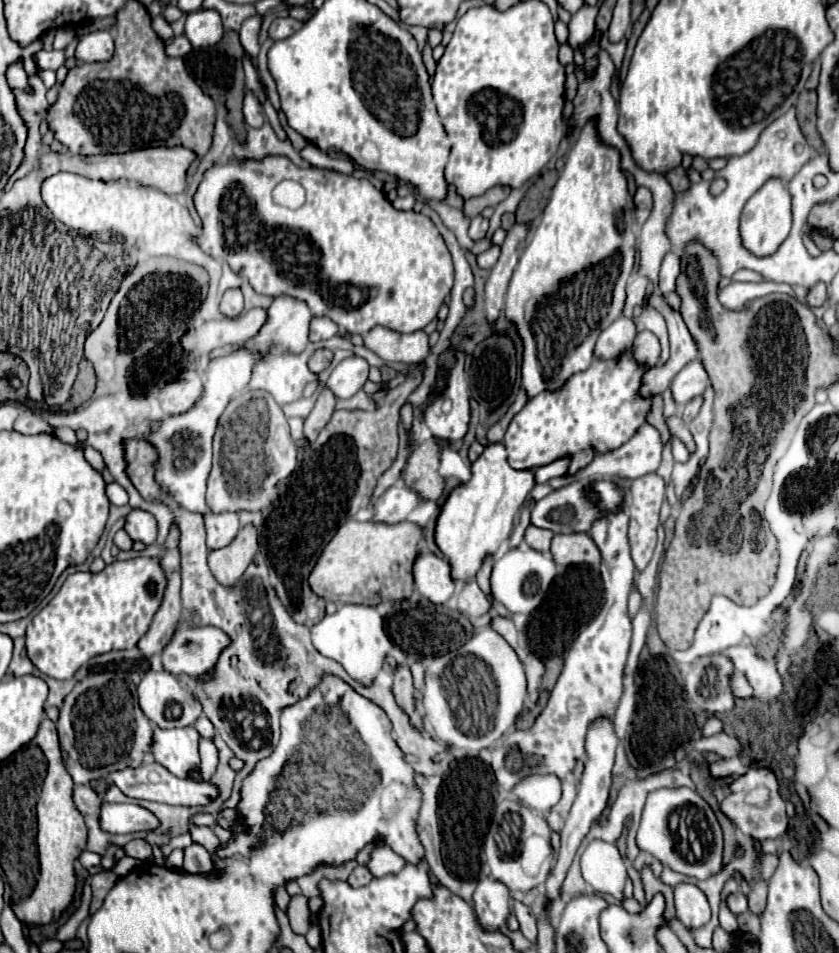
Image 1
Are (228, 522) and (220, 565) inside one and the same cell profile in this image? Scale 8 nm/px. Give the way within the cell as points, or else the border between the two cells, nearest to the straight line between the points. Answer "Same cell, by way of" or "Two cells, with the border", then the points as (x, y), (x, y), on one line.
Two cells, with the border (207, 550), (219, 550), (221, 547), (226, 547), (238, 535), (239, 529), (242, 527)

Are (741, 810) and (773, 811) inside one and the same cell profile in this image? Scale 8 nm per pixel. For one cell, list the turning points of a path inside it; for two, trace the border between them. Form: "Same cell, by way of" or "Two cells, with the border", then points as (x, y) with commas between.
Same cell, by way of (757, 811)

